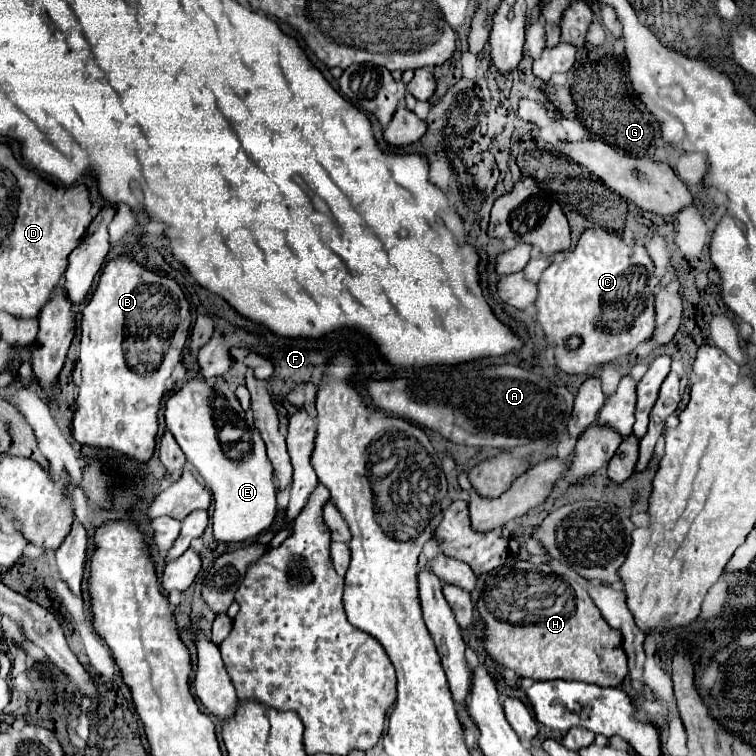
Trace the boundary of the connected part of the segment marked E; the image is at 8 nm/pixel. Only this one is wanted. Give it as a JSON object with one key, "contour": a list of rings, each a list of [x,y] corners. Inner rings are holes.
{"contour":[[[199,379],[187,381],[177,393],[171,393],[165,403],[165,423],[175,435],[189,463],[195,465],[199,475],[209,483],[215,499],[213,509],[213,537],[221,543],[239,543],[257,537],[269,529],[275,519],[273,467],[265,455],[265,443],[253,437],[251,451],[241,461],[227,459],[219,443],[219,427],[212,408],[212,396]]]}

